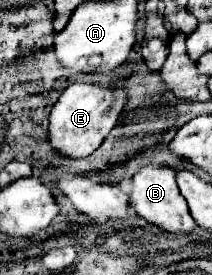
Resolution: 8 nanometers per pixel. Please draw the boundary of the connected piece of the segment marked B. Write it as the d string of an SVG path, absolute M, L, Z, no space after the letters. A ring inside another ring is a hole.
M143 166L137 174L133 174L131 178L131 194L129 194L129 204L135 208L135 212L145 218L147 222L181 234L181 232L191 232L195 228L195 220L189 214L187 202L181 196L177 182L175 182L175 170L167 168L167 166Z

